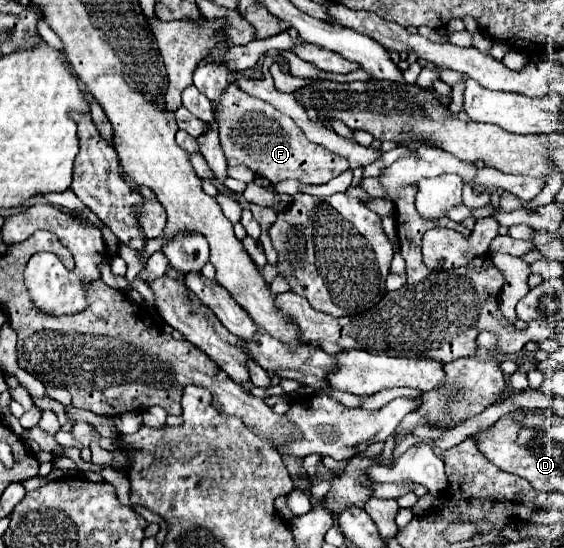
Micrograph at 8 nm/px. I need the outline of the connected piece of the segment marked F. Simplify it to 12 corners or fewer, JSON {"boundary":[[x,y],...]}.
{"boundary":[[229,84],[221,148],[271,184],[327,184],[349,162]]}

